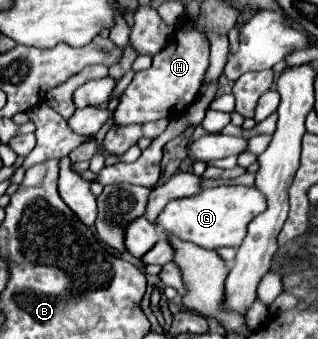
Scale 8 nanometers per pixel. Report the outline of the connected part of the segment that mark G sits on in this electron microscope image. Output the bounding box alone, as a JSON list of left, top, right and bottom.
[155,185,267,249]

